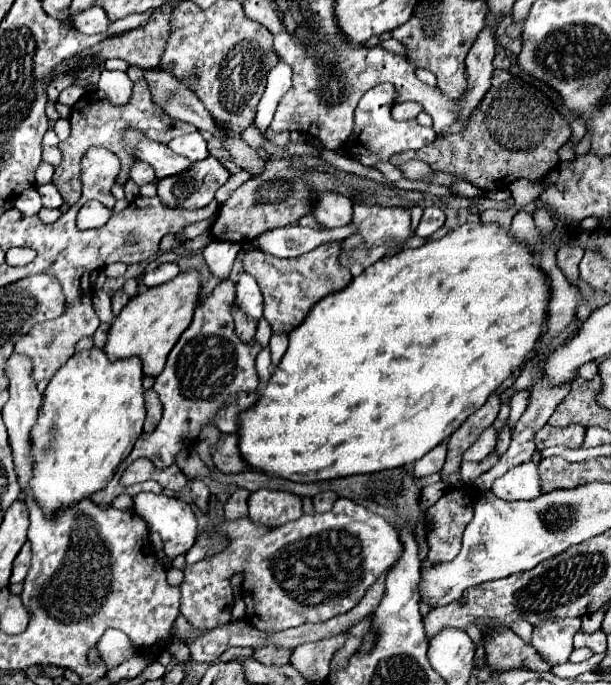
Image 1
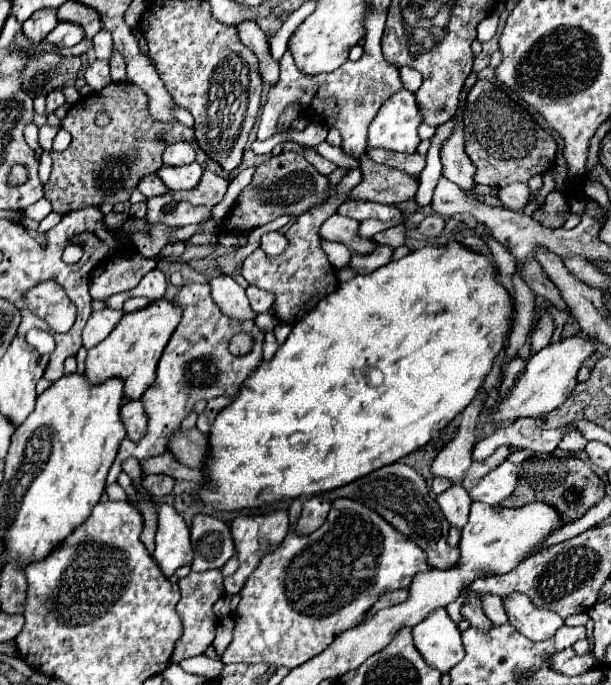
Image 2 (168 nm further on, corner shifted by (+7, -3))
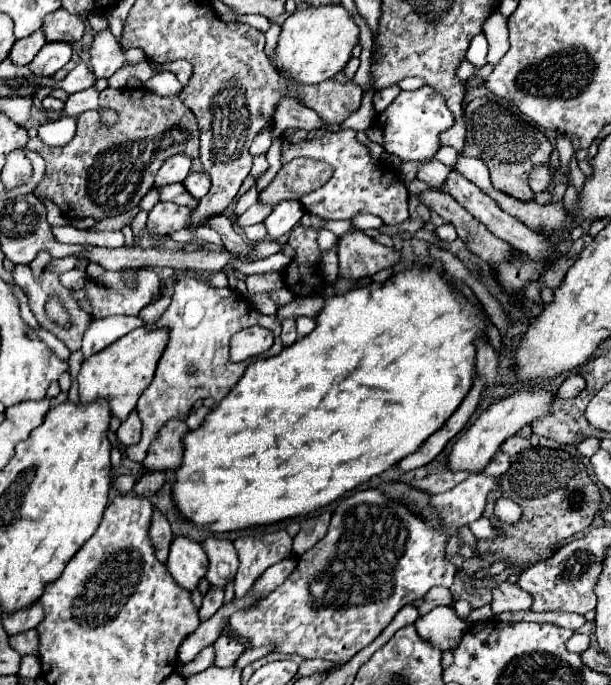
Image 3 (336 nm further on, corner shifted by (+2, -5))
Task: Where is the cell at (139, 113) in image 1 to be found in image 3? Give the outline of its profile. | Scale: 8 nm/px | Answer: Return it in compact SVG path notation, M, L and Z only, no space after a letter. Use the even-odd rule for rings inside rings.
M106 88L100 92L100 108L114 108L118 114L118 122L112 128L104 128L100 122L100 110L88 110L82 112L78 118L78 130L72 142L66 146L50 148L42 144L40 138L32 138L26 148L38 152L46 160L46 176L42 178L42 184L38 184L36 194L48 196L64 216L68 218L108 218L118 216L126 212L130 206L140 204L140 200L146 196L146 192L154 184L154 176L158 168L164 164L166 158L174 154L190 156L192 160L198 158L200 146L200 130L196 116L186 108L178 96L158 96L150 92L148 88L126 88L126 90L114 90Z

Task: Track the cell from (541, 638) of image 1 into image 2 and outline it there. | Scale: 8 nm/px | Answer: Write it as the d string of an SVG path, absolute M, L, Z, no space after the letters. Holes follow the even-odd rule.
M511 594L503 600L503 604L509 614L511 626L515 626L529 640L543 642L563 626L563 618L559 614L535 608L525 594Z

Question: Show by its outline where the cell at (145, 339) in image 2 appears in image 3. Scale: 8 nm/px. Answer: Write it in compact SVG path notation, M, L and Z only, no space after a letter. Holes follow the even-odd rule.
M142 326L134 332L128 332L122 340L110 344L110 348L104 348L102 352L86 358L76 376L80 402L86 404L98 398L106 398L110 402L112 416L116 416L120 422L126 420L126 416L136 408L138 396L148 388L150 380L154 378L154 370L166 348L166 340L168 332L148 330L146 326Z

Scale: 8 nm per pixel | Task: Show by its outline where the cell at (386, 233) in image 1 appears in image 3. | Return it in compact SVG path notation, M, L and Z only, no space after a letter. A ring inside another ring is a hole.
M294 130L282 138L280 162L288 164L298 156L322 160L334 166L334 176L328 184L300 196L300 204L306 212L316 214L324 220L350 220L354 214L368 212L382 218L382 222L388 226L400 224L408 218L408 190L400 180L398 170L380 160L374 160L368 146L356 138L354 130Z

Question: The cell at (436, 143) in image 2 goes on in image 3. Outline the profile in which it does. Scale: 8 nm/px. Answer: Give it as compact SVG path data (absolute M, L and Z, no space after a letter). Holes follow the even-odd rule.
M478 34L478 36L474 36L472 42L470 42L470 48L468 48L466 58L468 58L474 66L480 68L480 66L486 64L486 52L488 52L488 42L486 42L486 38L484 38L482 34Z

